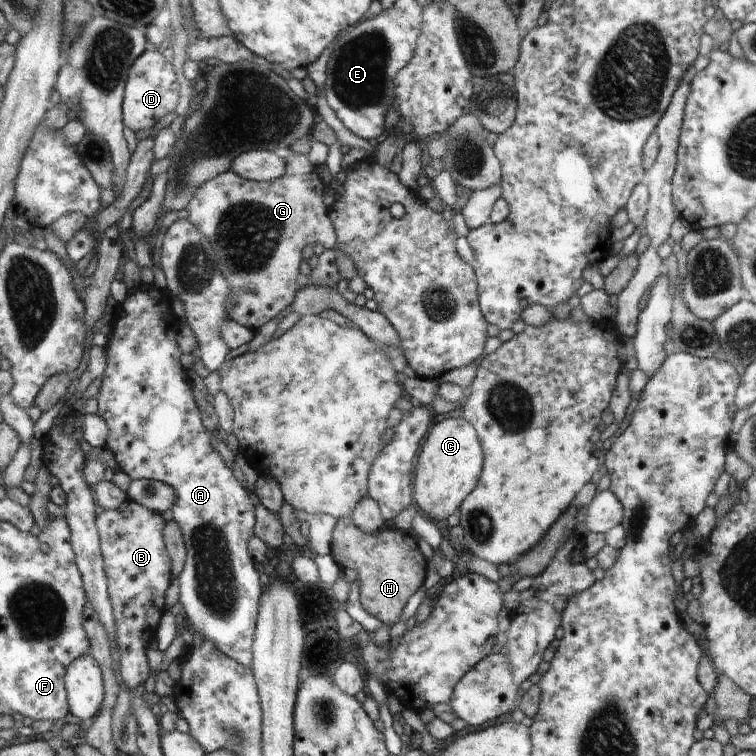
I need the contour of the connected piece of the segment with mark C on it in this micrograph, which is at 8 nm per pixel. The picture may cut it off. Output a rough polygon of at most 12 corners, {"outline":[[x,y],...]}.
{"outline":[[444,418],[420,448],[414,500],[448,518],[476,488],[485,452],[473,425]]}

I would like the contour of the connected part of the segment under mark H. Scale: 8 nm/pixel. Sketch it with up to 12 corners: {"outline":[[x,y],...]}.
{"outline":[[338,518],[332,558],[356,570],[362,608],[402,620],[430,562],[402,528]]}

